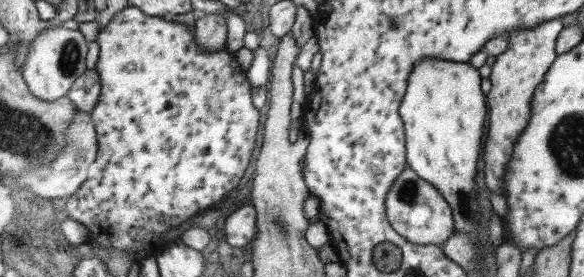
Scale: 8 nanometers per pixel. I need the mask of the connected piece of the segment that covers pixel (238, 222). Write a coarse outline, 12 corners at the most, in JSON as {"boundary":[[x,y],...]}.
{"boundary":[[255,206],[226,218],[223,238],[233,248],[253,243],[259,231]]}

